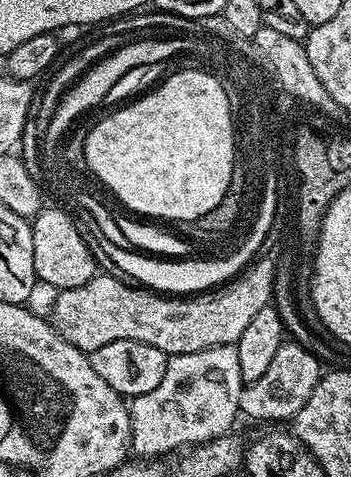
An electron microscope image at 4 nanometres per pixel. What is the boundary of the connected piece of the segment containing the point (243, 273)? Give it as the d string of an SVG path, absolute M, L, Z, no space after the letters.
M259 256L218 288L190 296L172 296L128 284L111 272L99 272L81 288L60 290L49 318L69 344L84 352L113 344L113 340L153 344L153 348L161 348L168 356L205 352L219 345L235 345L249 320L261 308L272 305L276 273L277 262Z

